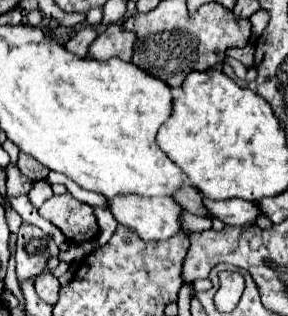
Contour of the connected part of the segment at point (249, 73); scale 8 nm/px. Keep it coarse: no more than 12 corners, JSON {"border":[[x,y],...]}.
{"border":[[226,58],[224,62],[234,68],[238,78],[254,80],[256,70]]}

